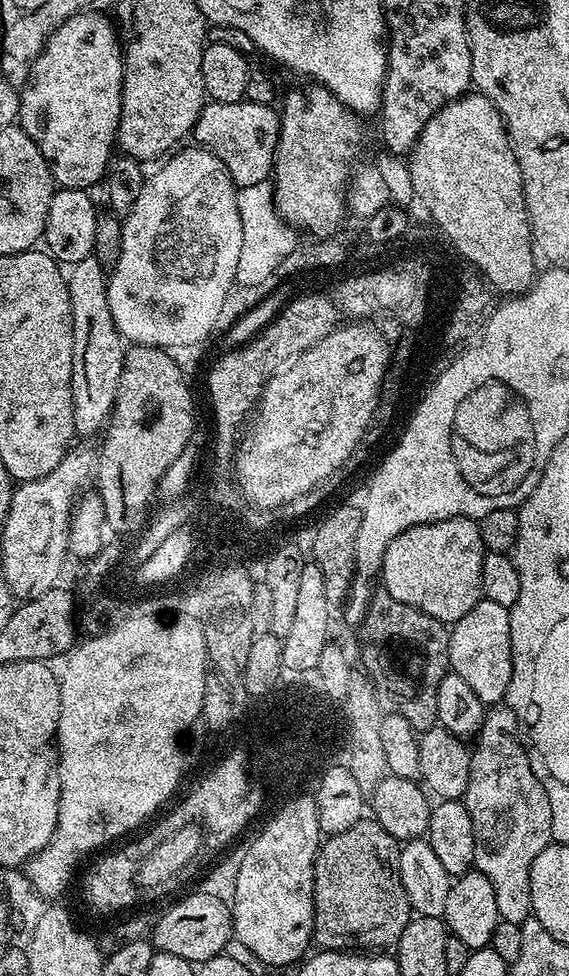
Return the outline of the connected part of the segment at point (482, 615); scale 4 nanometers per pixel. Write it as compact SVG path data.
M481 599L470 610L470 614L462 614L455 624L451 625L448 633L448 662L451 671L458 674L470 685L470 690L478 694L478 698L486 706L496 706L508 695L510 678L512 677L512 639L510 638L510 609L506 606L498 606L498 602L490 602Z

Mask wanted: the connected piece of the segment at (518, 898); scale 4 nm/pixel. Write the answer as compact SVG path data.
M496 706L485 715L471 754L470 782L462 799L466 810L470 810L470 822L474 822L474 868L490 878L490 886L494 886L494 898L498 901L500 918L521 925L532 916L530 866L534 866L534 858L538 858L538 854L542 854L542 850L553 843L550 798L530 766L528 749L520 737L520 721L511 708Z

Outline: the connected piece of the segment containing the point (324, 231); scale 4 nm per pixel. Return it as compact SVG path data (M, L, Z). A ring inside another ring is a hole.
M312 86L308 100L300 92L292 92L284 100L280 117L280 141L276 147L276 160L270 177L272 205L276 214L297 233L309 232L312 238L328 238L346 216L346 185L353 175L352 163L364 144L364 124L359 115L350 111L330 90Z

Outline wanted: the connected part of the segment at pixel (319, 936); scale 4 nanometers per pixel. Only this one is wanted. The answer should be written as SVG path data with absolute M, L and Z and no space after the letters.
M371 818L354 822L350 830L342 830L342 834L329 836L321 843L312 895L312 931L321 949L335 949L336 938L356 940L364 950L386 950L399 942L402 930L414 915L400 877L401 847L401 841L386 834L380 823Z

